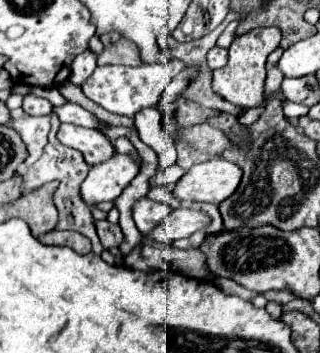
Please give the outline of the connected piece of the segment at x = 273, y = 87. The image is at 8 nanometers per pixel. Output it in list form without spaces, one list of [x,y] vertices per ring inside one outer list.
[[[278,47],[267,58],[266,71],[267,77],[265,81],[265,100],[272,94],[277,92],[281,88],[281,83],[284,79],[282,72],[277,69],[277,63],[283,54],[284,50]]]

